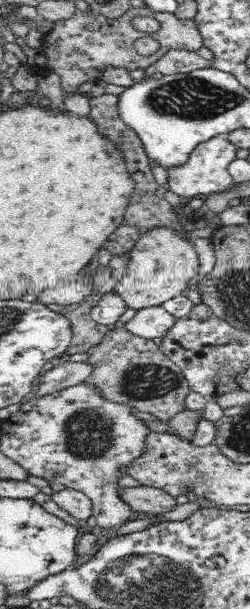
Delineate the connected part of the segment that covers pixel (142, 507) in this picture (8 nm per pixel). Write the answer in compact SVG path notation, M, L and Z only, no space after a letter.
M150 486L124 488L122 497L132 507L133 511L151 513L156 515L166 514L178 508L176 496L166 489Z

